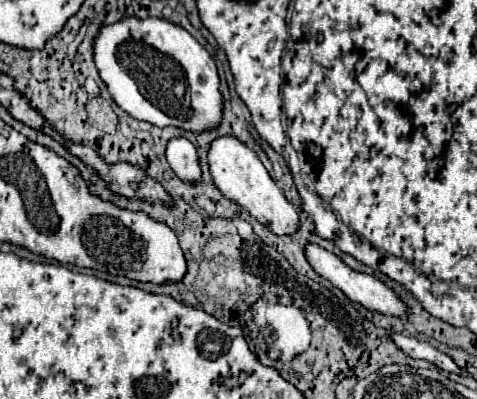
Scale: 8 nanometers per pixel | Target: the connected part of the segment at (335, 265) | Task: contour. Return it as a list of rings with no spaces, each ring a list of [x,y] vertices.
[[[307,244],[305,248],[305,254],[307,254],[307,260],[309,264],[313,266],[313,270],[317,274],[321,274],[323,278],[327,278],[333,286],[337,286],[339,290],[343,290],[347,294],[347,298],[363,304],[365,308],[369,310],[375,310],[375,312],[381,312],[381,314],[389,314],[389,316],[399,316],[403,318],[407,314],[407,306],[397,298],[397,294],[393,290],[389,290],[381,280],[377,280],[375,276],[369,276],[369,274],[361,274],[361,272],[355,272],[351,270],[349,266],[345,266],[341,262],[341,258],[337,258],[335,254],[319,248],[317,244]]]

